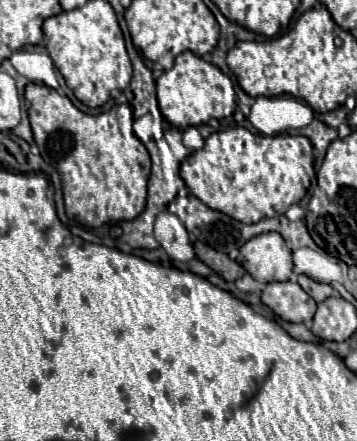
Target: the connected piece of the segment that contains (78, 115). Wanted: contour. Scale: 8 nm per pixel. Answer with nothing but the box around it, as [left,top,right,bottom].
[26,83,150,227]

